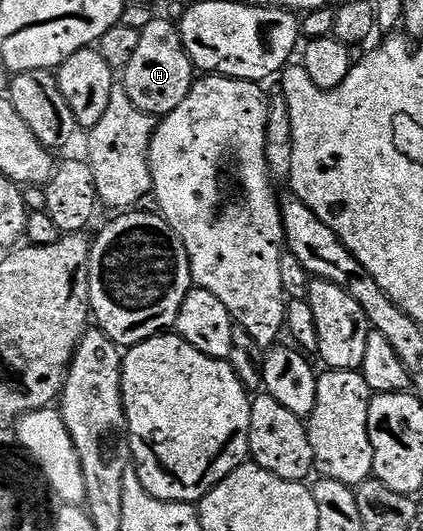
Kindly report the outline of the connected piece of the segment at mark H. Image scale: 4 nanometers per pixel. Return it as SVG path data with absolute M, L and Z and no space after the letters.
M151 17L140 36L140 45L120 74L120 85L132 96L132 104L151 116L165 116L172 113L184 96L193 88L196 81L196 67L190 61L188 52L182 43L177 25L166 18Z

